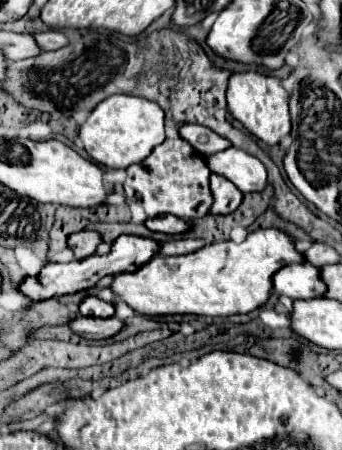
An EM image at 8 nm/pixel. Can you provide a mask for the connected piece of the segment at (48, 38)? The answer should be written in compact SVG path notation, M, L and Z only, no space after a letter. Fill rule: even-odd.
M45 31L45 33L37 33L35 39L39 41L39 45L43 45L45 51L49 49L59 49L59 47L65 47L69 43L67 35L61 33L61 31Z

